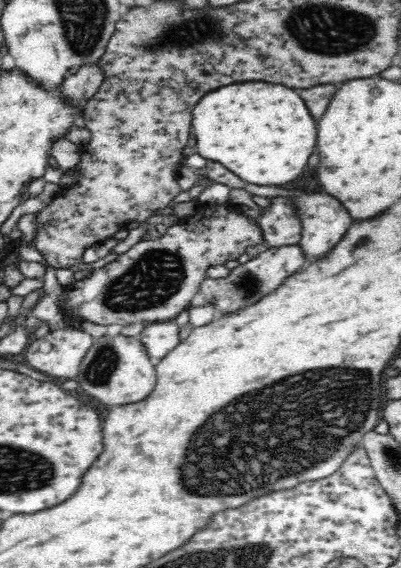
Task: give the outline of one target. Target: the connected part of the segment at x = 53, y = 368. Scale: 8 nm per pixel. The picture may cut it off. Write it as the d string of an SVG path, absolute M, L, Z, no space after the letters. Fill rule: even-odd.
M72 324L69 330L49 332L26 346L25 363L59 382L76 379L82 359L92 345L92 336Z

